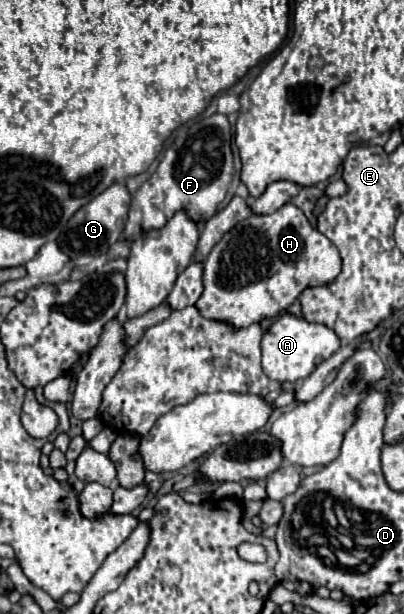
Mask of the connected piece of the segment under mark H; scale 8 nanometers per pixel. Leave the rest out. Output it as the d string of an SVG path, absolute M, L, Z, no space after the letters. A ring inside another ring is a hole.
M288 202L272 214L252 214L250 218L238 222L230 232L226 232L226 236L222 236L222 240L212 248L212 252L204 260L204 292L194 306L208 320L224 322L234 328L244 328L254 322L262 322L266 318L276 318L284 314L306 288L326 286L334 282L340 270L342 260L338 248L308 222L308 218L298 206Z

